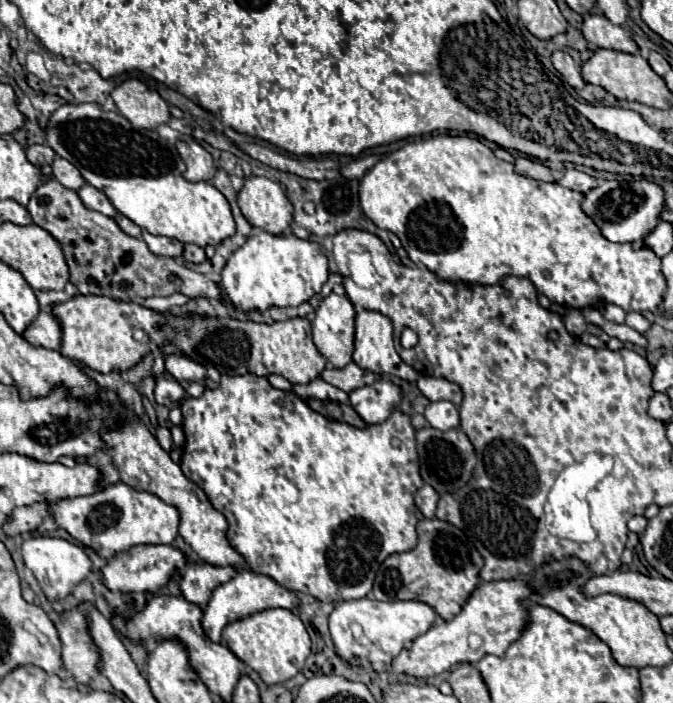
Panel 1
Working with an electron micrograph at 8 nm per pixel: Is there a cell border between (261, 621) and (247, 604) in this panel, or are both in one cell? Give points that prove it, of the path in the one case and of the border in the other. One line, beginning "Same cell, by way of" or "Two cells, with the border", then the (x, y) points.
Two cells, with the border (221, 643), (222, 630), (229, 623), (236, 622), (236, 620), (247, 618), (252, 614), (256, 614), (256, 612), (270, 608), (287, 608), (296, 612)

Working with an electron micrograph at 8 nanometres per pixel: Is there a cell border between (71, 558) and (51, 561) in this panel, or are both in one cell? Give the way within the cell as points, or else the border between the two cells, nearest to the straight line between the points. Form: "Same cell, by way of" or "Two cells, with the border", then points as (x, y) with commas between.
Same cell, by way of (61, 561)

